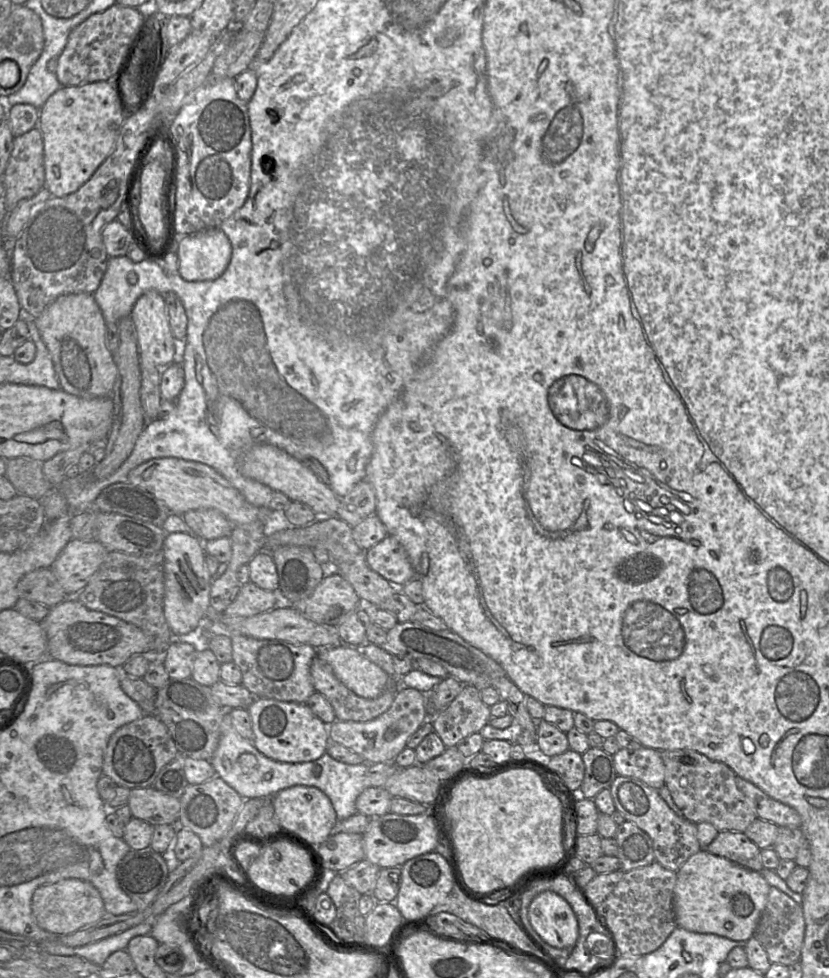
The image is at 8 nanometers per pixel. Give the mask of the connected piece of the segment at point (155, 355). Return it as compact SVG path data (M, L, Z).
M156 290L142 294L135 302L130 318L136 331L139 355L148 357L162 369L174 363L175 338L163 294Z

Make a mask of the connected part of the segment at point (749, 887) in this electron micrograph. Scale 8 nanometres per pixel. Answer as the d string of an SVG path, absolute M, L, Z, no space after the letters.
M701 849L676 871L674 910L677 926L691 932L747 942L755 933L769 891L770 885L760 871L750 870Z

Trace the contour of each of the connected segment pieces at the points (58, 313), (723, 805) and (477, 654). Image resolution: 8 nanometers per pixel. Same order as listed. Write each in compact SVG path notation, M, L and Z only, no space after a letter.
M93 294L61 295L34 320L51 355L61 389L85 399L111 397L117 366L107 348L106 322Z
M694 750L659 751L665 766L665 785L682 811L683 817L694 824L711 823L719 832L744 832L758 817L754 805L749 798L737 787L736 774L726 764L710 760L705 755Z
M413 621L397 623L387 632L387 639L380 647L393 656L436 662L447 671L449 676L456 678L463 685L470 685L479 690L491 687L495 679L507 676L506 671L497 661L448 628L433 630Z

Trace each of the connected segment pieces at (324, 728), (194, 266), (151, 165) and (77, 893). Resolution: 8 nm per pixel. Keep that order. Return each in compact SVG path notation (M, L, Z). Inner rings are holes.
M256 698L248 708L254 733L253 745L278 762L304 763L319 759L329 744L328 727L306 704Z
M220 228L178 236L178 273L186 281L219 278L231 259L229 238Z
M148 160L140 177L141 195L138 219L143 224L151 244L162 249L166 242L166 225L162 199L166 184L164 168L155 160Z
M76 878L37 887L32 895L31 909L41 929L58 935L78 931L98 922L106 914L99 891L90 882Z

